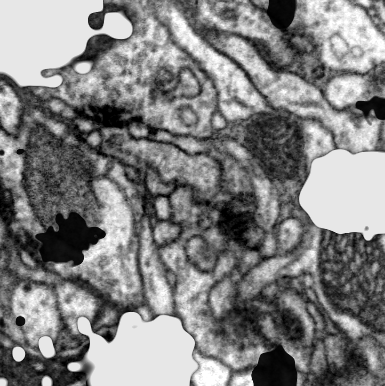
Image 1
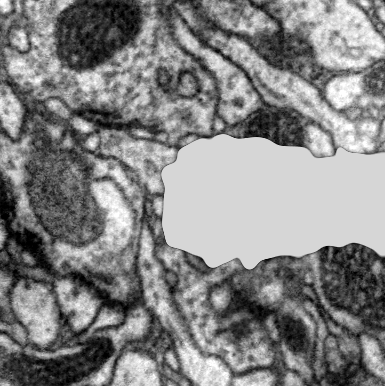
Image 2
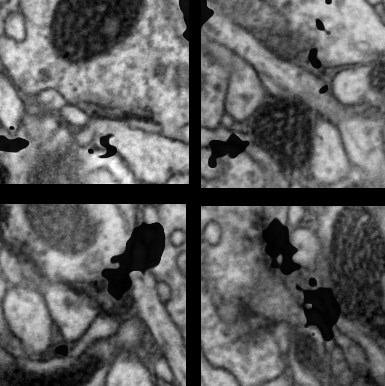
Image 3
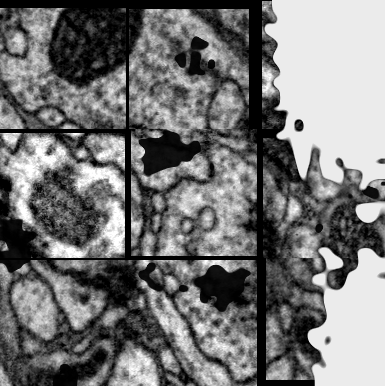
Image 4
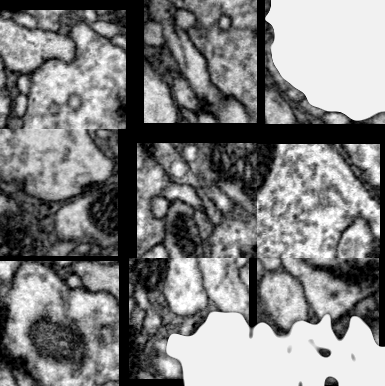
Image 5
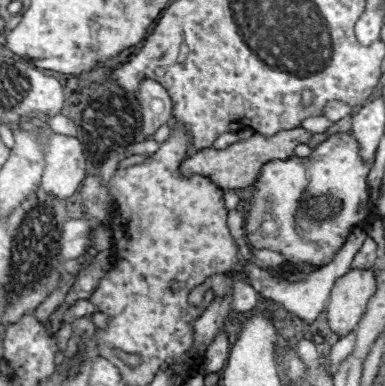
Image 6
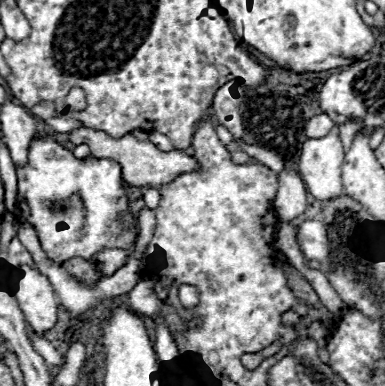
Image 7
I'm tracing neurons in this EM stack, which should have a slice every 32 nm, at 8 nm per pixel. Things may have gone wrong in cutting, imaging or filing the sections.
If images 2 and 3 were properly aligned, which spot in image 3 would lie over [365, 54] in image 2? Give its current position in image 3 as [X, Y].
[373, 48]

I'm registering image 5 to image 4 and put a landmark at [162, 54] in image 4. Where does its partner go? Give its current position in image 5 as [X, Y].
[292, 189]

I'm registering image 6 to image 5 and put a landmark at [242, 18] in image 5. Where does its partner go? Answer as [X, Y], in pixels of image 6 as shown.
[157, 282]

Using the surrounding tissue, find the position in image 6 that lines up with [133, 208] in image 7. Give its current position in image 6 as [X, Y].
[251, 208]

